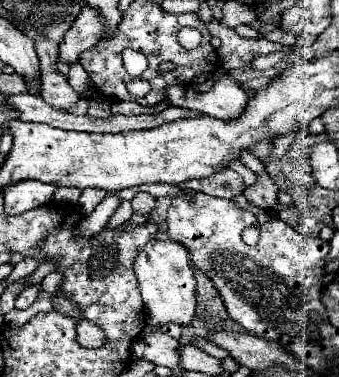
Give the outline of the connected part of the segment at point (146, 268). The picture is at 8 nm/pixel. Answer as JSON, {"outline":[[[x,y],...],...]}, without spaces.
{"outline":[[[151,240],[135,260],[135,276],[143,294],[145,318],[149,326],[191,326],[197,308],[195,276],[189,266],[189,252],[179,242]]]}

